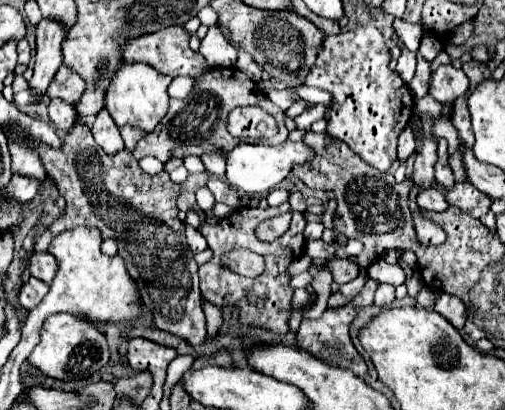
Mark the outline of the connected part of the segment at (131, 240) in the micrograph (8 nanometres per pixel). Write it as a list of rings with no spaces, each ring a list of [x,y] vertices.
[[[87,126],[71,128],[61,150],[37,142],[35,152],[39,152],[47,174],[57,182],[57,188],[65,198],[63,218],[69,217],[57,218],[53,226],[49,226],[49,232],[61,234],[76,226],[86,226],[100,230],[103,240],[117,240],[119,256],[123,256],[131,278],[139,282],[143,304],[151,310],[155,326],[183,336],[191,346],[203,344],[207,330],[201,310],[197,262],[185,242],[185,224],[177,218],[177,198],[183,190],[196,191],[205,186],[207,173],[191,174],[183,184],[171,182],[167,172],[149,176],[139,168],[131,152],[121,150],[117,152],[117,158],[103,152]]]

